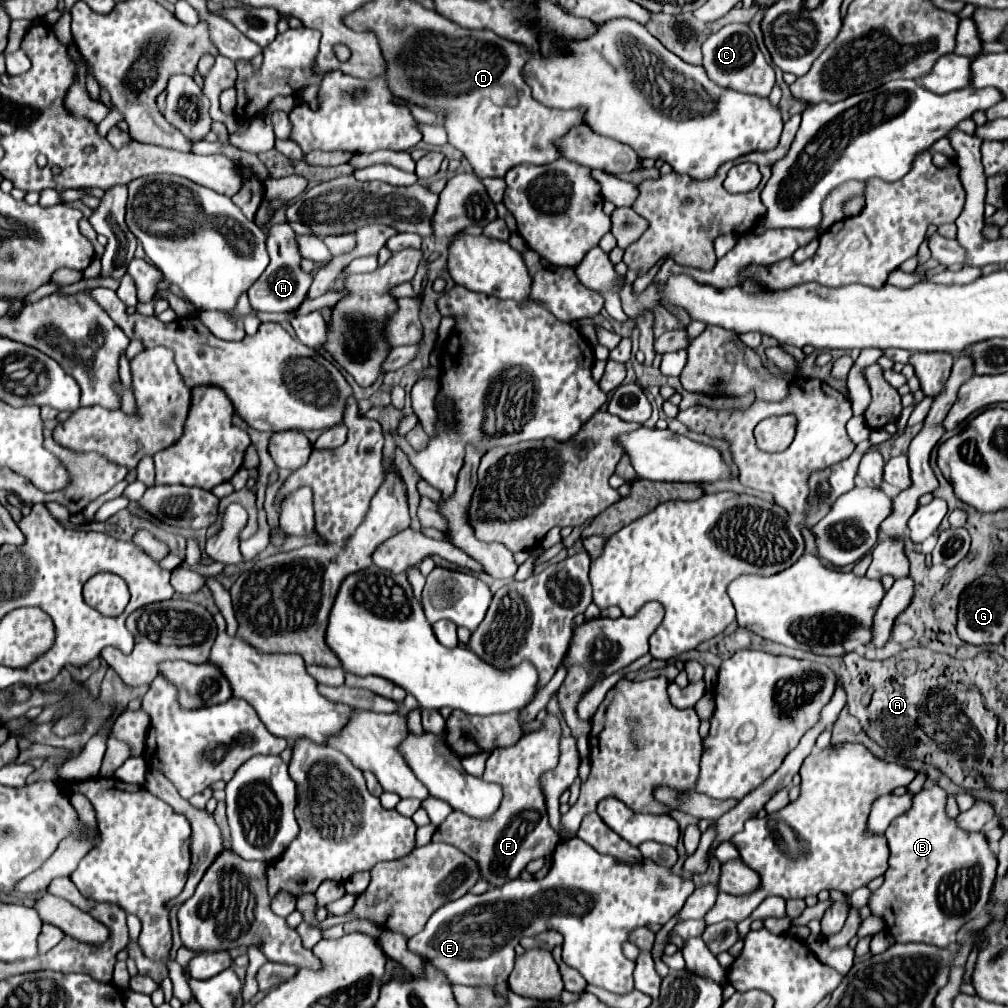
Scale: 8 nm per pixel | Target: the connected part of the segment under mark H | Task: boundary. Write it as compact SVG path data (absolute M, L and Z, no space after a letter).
M277 224L271 228L267 236L267 252L269 252L269 266L265 272L255 280L255 284L249 288L249 302L253 310L257 312L289 312L295 310L307 296L307 290L311 286L311 278L307 272L301 270L301 254L297 250L295 232L289 228L289 224Z

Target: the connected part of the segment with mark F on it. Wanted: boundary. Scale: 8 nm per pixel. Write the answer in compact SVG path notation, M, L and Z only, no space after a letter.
M547 716L541 730L523 736L515 746L497 748L487 758L483 780L495 782L503 788L503 800L491 820L478 820L453 810L445 822L435 830L431 842L445 842L479 862L481 876L491 888L499 888L509 880L519 878L521 870L535 858L545 858L561 840L549 826L539 778L543 772L557 766L559 760L559 718Z

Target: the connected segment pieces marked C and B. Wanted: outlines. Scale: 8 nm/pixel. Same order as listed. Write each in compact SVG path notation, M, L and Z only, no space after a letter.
M727 24L719 32L711 34L703 46L703 68L707 70L709 78L719 84L721 88L731 88L737 92L753 94L753 96L763 96L767 98L771 88L775 86L775 72L767 64L765 56L761 54L755 34L751 32L749 24Z
M939 786L923 788L913 798L913 806L903 816L895 818L893 824L887 828L885 838L889 842L889 868L883 874L883 884L869 896L869 910L873 916L879 916L887 930L895 936L897 942L925 942L935 944L939 948L949 946L957 940L957 930L973 920L977 914L985 910L995 870L997 870L997 856L989 848L989 842L983 832L963 832L957 826L957 820L945 814L947 794Z

